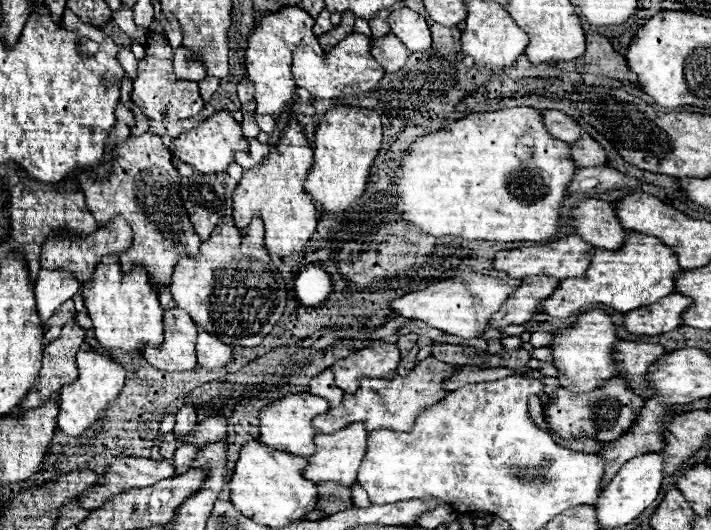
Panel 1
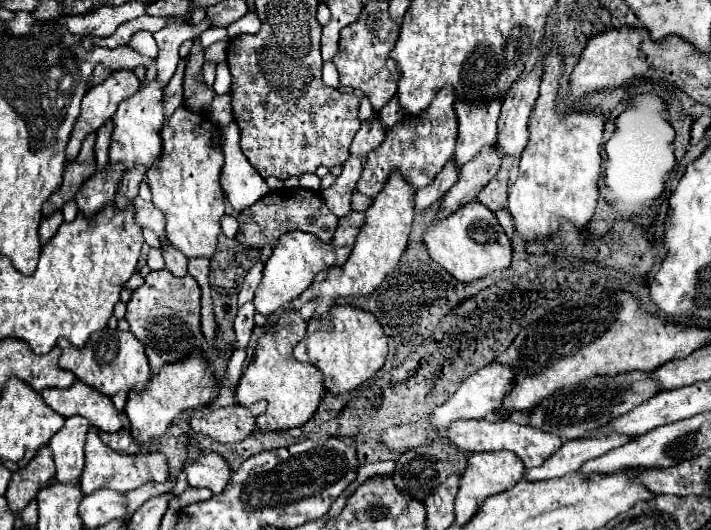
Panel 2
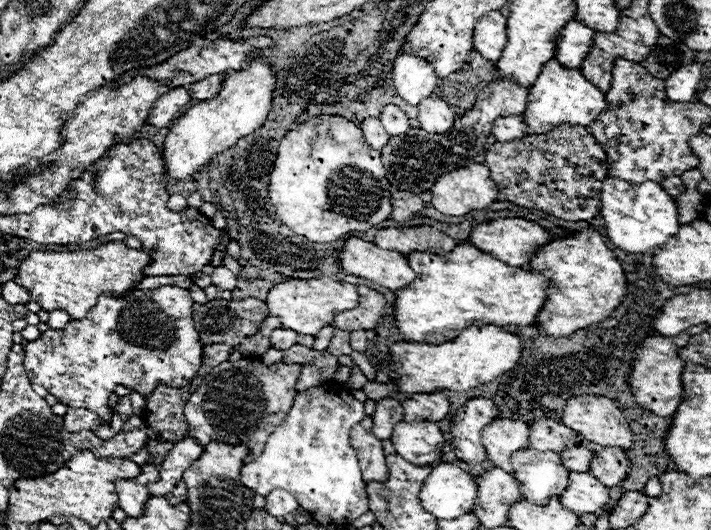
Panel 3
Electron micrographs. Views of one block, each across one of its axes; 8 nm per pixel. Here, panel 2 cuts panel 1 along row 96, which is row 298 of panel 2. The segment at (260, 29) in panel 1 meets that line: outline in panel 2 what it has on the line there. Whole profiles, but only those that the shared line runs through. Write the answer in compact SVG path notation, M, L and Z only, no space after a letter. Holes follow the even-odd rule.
M292 230L292 232L284 234L276 242L274 252L264 266L264 278L262 278L260 286L256 288L256 296L254 296L256 310L264 316L270 316L280 306L298 298L312 284L312 280L316 278L316 274L320 270L336 266L336 264L338 266L344 264L344 260L346 260L344 254L348 254L346 248L336 248L332 244L322 244L314 234L304 234L300 230Z

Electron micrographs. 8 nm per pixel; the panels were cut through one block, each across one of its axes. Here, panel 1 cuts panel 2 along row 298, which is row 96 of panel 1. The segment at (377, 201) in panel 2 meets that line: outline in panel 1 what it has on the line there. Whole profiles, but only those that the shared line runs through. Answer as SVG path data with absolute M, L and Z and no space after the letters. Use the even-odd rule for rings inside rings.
M352 32L352 36L346 36L336 48L326 52L324 56L314 54L312 48L300 46L294 50L294 62L292 62L292 74L300 88L306 88L316 98L332 98L340 100L346 96L356 94L368 94L372 88L378 86L382 80L384 70L370 54L370 38L358 32Z

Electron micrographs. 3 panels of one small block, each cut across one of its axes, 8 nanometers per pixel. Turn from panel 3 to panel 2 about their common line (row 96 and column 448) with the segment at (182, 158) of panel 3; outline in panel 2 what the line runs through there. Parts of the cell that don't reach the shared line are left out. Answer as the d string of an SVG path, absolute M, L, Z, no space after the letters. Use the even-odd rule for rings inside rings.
M478 200L470 202L468 206L462 206L462 210L456 210L432 224L424 230L424 244L428 248L428 254L444 268L448 270L456 280L460 282L474 282L480 280L494 270L504 270L510 266L512 260L512 244L498 224L492 210L488 210Z

